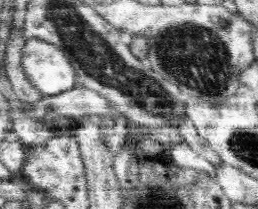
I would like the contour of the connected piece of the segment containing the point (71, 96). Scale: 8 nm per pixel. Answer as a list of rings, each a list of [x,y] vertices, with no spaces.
[[[76,85],[66,92],[52,96],[42,96],[40,102],[30,104],[28,117],[38,121],[43,118],[43,111],[71,117],[72,120],[87,115],[116,116],[116,108],[101,94],[82,85]]]

